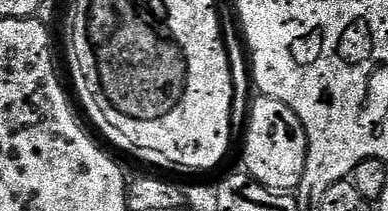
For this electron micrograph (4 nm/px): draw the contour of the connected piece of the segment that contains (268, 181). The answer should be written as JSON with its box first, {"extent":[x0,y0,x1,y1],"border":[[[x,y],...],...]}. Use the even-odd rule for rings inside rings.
{"extent":[243,96,307,191],"border":[[[256,96],[251,105],[251,118],[247,121],[247,142],[243,145],[243,161],[247,176],[260,181],[266,189],[295,191],[303,185],[307,136],[301,119],[285,103],[277,99]]]}

